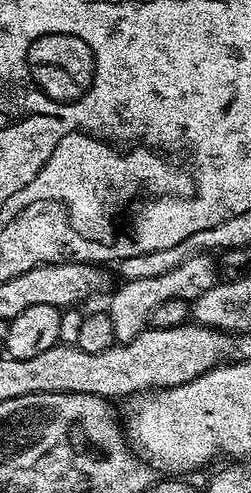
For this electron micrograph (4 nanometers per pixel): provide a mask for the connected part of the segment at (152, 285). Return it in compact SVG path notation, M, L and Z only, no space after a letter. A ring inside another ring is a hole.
M210 253L189 256L177 268L164 272L162 276L147 276L145 280L126 280L123 287L111 298L109 313L113 322L116 343L122 344L133 340L142 330L148 329L151 313L157 304L165 304L165 300L185 300L193 304L217 281L217 262Z

